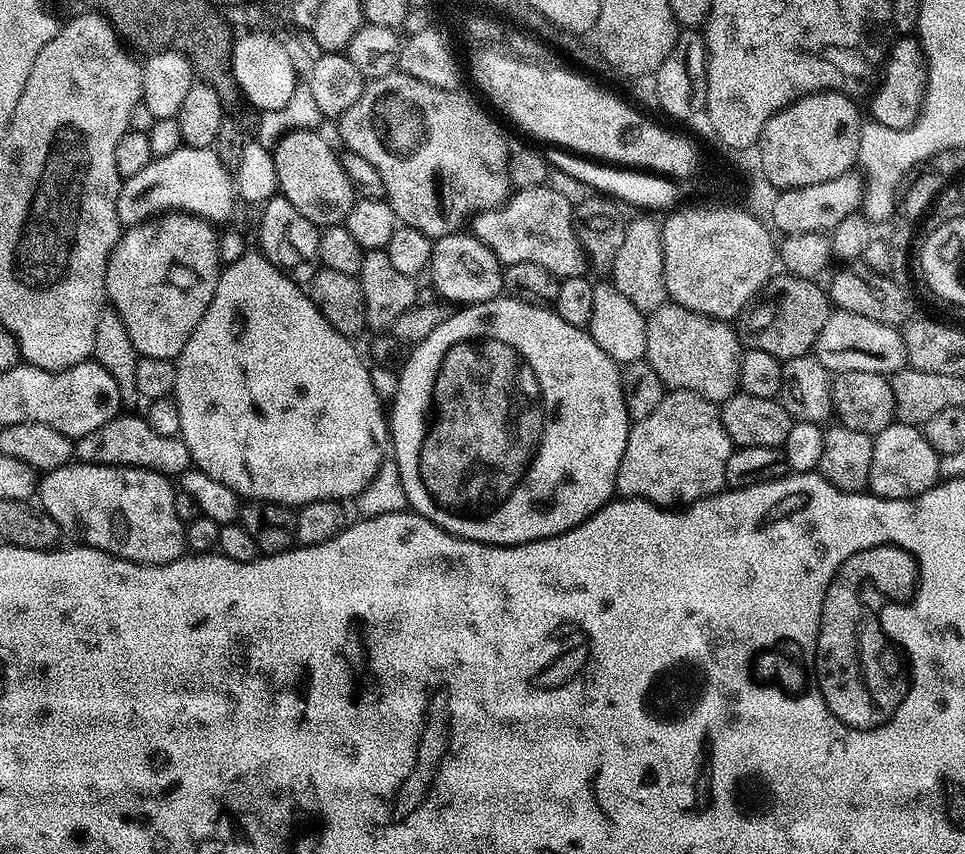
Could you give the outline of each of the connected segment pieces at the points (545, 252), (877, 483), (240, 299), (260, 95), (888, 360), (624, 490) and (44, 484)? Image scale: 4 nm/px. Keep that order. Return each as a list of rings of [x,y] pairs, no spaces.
[[[541,186],[513,191],[499,208],[481,212],[471,221],[472,235],[490,246],[490,250],[494,250],[501,265],[538,262],[538,266],[546,266],[546,270],[550,270],[550,274],[558,278],[581,275],[585,271],[584,267],[589,267],[590,260],[576,236],[574,204],[552,187]]]
[[[894,422],[879,432],[872,441],[867,491],[883,500],[912,500],[936,487],[941,479],[939,461],[940,457],[930,442],[926,442],[923,431],[917,425]]]
[[[249,250],[245,256],[238,258],[238,262],[227,265],[221,271],[216,293],[206,314],[202,314],[198,326],[192,331],[183,350],[174,361],[176,366],[174,399],[180,419],[179,437],[186,442],[190,450],[193,465],[199,471],[210,474],[210,478],[216,479],[217,482],[230,486],[230,490],[248,500],[269,500],[275,504],[299,506],[315,500],[344,502],[347,501],[347,496],[348,499],[354,498],[376,472],[381,460],[385,459],[385,449],[384,452],[380,449],[380,435],[383,432],[385,435],[386,432],[386,412],[385,409],[384,412],[380,409],[381,399],[374,391],[369,365],[362,356],[360,361],[360,356],[352,344],[355,343],[349,337],[338,334],[338,330],[334,330],[334,326],[330,326],[330,322],[322,318],[307,291],[274,267],[267,256],[259,251]]]
[[[245,29],[235,37],[232,49],[232,69],[235,72],[235,80],[240,86],[243,97],[248,99],[259,109],[259,111],[272,111],[281,109],[290,100],[290,95],[298,87],[296,70],[291,54],[287,48],[272,34],[269,29],[250,30]]]
[[[840,309],[831,311],[821,326],[817,334],[814,354],[824,368],[834,374],[850,370],[866,370],[866,374],[891,377],[893,372],[909,367],[906,342],[903,331],[899,327],[891,328],[882,322],[873,322],[871,318],[862,318],[862,314],[850,314]]]
[[[669,391],[646,418],[629,427],[626,450],[616,475],[616,492],[624,498],[648,500],[657,506],[687,506],[714,496],[725,487],[726,458],[734,445],[720,421],[717,405],[693,392]]]
[[[73,462],[43,473],[38,484],[38,504],[60,527],[61,533],[73,536],[81,545],[97,548],[120,560],[135,564],[169,564],[185,555],[185,521],[174,514],[174,498],[177,489],[167,476],[145,468],[106,466],[105,464],[81,464]]]

